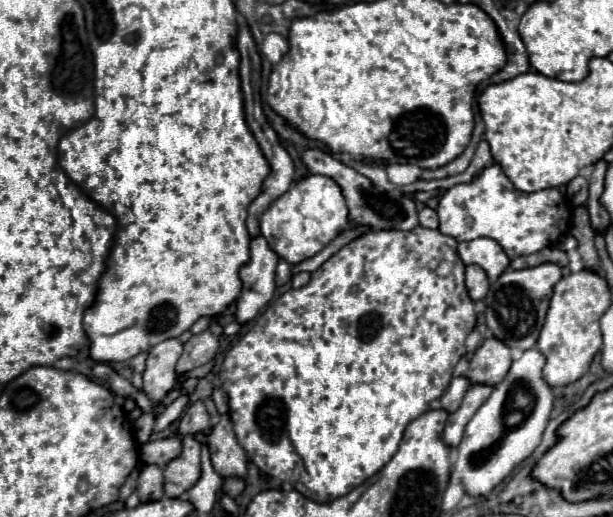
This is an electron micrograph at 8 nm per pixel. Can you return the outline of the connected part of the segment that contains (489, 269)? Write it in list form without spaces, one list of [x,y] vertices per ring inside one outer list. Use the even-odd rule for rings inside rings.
[[[476,238],[470,242],[460,242],[458,254],[466,266],[478,264],[480,268],[484,268],[492,282],[510,266],[510,258],[502,250],[502,246],[492,238]]]

